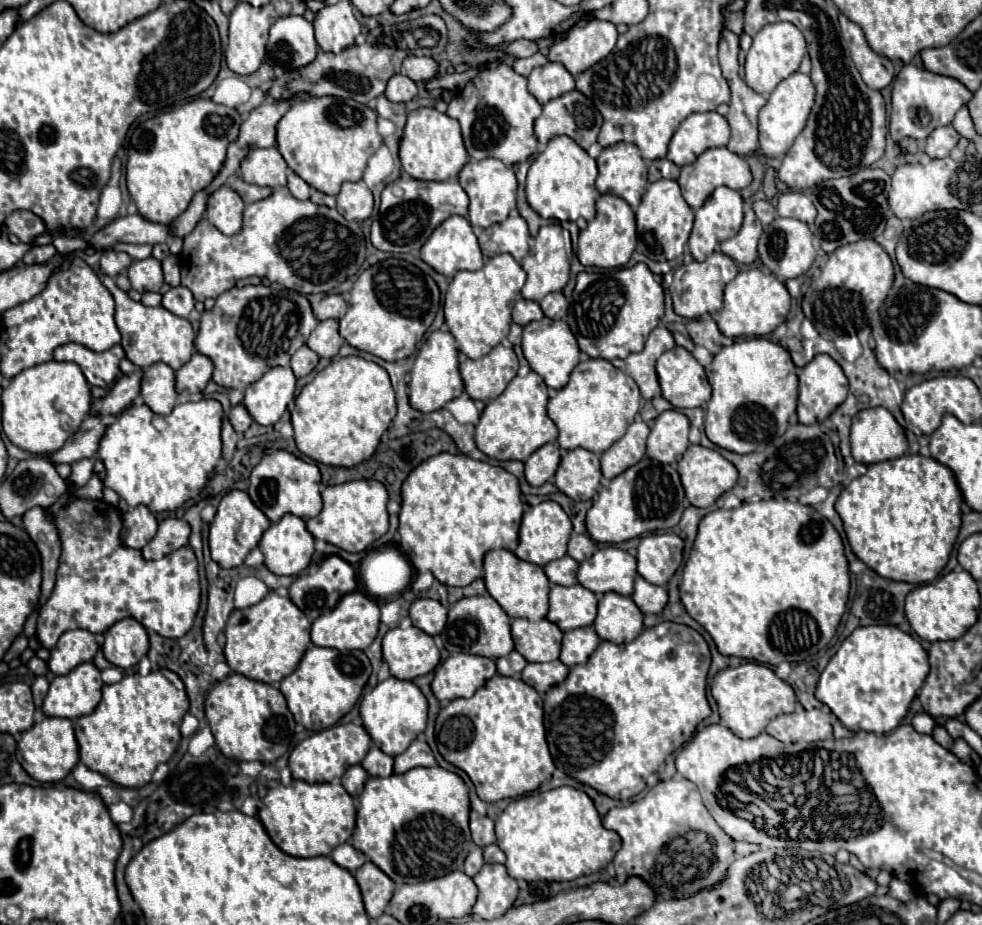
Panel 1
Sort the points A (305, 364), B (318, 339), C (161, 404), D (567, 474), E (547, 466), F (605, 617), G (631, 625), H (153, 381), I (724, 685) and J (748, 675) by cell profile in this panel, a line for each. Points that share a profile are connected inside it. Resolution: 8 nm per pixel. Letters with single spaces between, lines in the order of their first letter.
A
B
C H
D
E
F G
I J

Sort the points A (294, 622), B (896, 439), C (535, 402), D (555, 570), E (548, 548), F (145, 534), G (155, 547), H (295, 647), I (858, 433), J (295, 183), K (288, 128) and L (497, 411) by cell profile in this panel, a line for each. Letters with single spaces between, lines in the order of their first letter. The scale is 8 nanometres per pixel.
A H
B I
C L
D
E
F
G
J
K

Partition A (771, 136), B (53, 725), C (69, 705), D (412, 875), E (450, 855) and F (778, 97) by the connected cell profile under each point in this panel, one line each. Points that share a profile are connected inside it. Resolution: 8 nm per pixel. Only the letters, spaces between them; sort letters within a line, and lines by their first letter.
A F
B
C
D E

